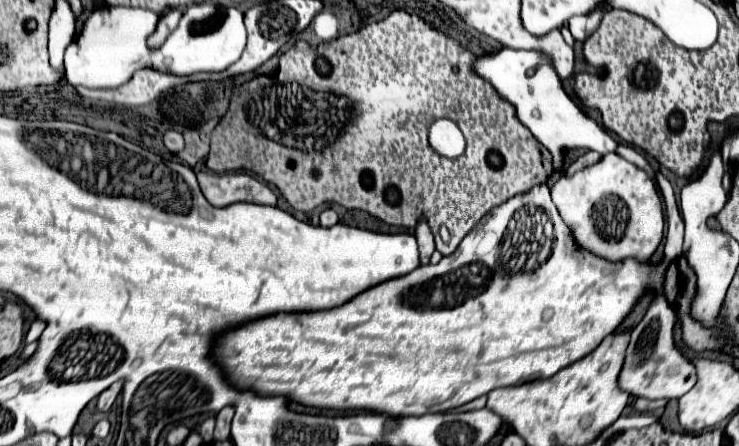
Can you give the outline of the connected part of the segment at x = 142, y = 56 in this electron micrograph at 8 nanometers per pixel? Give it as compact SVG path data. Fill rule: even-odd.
M104 6L94 10L88 20L84 22L82 32L76 36L76 40L66 48L64 54L64 64L66 64L66 82L74 88L84 86L92 90L112 90L122 86L132 78L136 70L142 68L152 68L158 72L168 72L176 76L190 76L196 72L206 72L206 70L178 70L178 54L180 50L186 50L188 46L188 30L198 32L208 26L196 26L188 24L184 14L178 24L178 28L168 36L168 44L162 44L160 48L152 50L146 44L146 38L154 32L159 16L144 8L126 8L126 6ZM174 54L176 54L176 64L174 64Z

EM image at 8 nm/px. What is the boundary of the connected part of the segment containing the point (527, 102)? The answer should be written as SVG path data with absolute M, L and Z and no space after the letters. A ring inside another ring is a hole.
M502 48L498 54L488 54L476 60L474 70L486 78L492 80L492 86L496 86L498 94L514 104L518 118L524 122L526 128L536 136L538 142L542 142L554 156L554 168L560 170L562 166L562 150L570 148L586 148L596 150L600 154L616 152L618 142L602 128L596 120L586 116L576 102L566 94L560 76L554 70L554 64L550 58L538 50L512 50Z

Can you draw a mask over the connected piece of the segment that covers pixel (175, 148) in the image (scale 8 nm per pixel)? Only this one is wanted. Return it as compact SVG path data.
M174 130L164 134L164 144L170 152L182 152L184 150L184 138L182 138L182 134L178 134Z

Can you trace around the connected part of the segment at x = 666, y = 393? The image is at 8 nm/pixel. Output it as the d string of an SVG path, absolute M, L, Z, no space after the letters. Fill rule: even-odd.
M656 296L650 304L642 322L632 330L630 344L626 348L626 358L622 372L618 376L618 386L632 394L634 398L648 398L648 400L672 400L684 396L696 384L696 370L694 366L676 350L672 342L672 330L678 322L674 308L662 298Z

